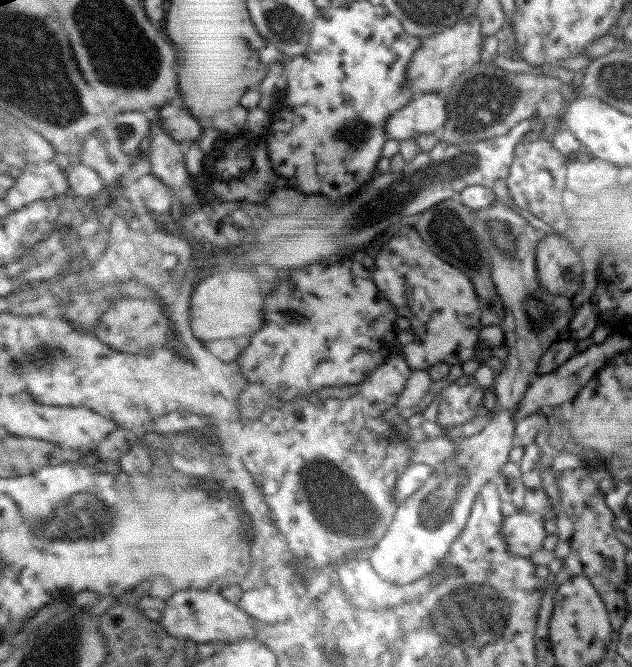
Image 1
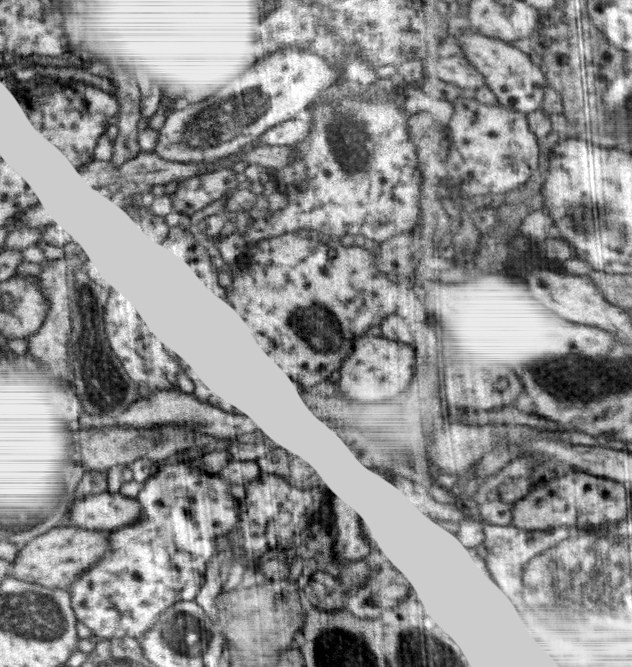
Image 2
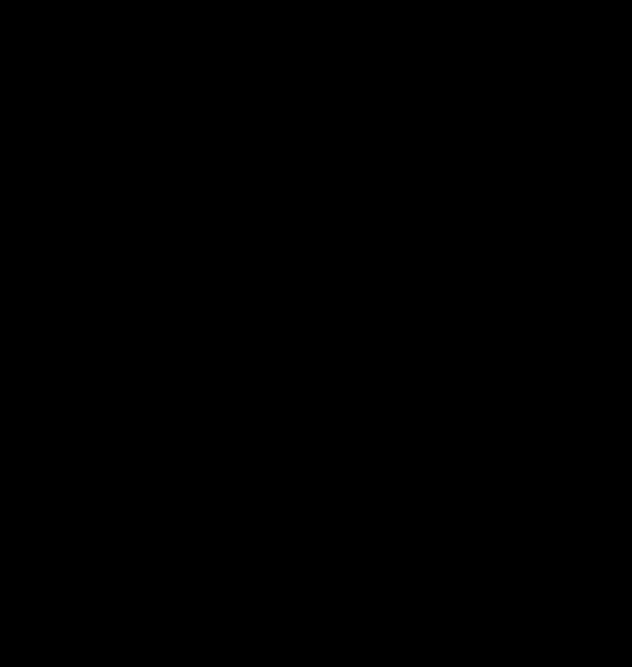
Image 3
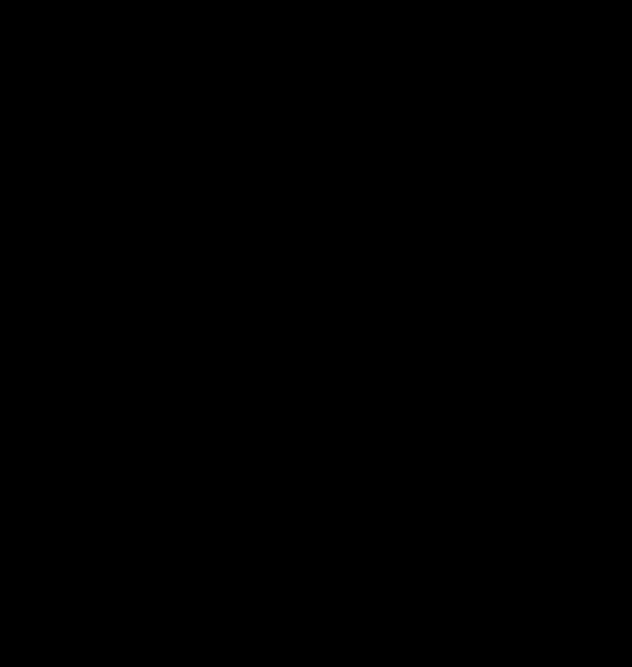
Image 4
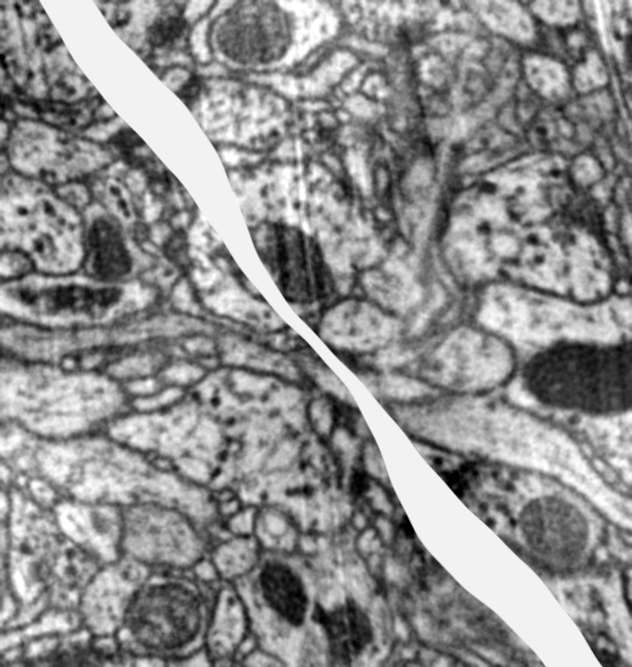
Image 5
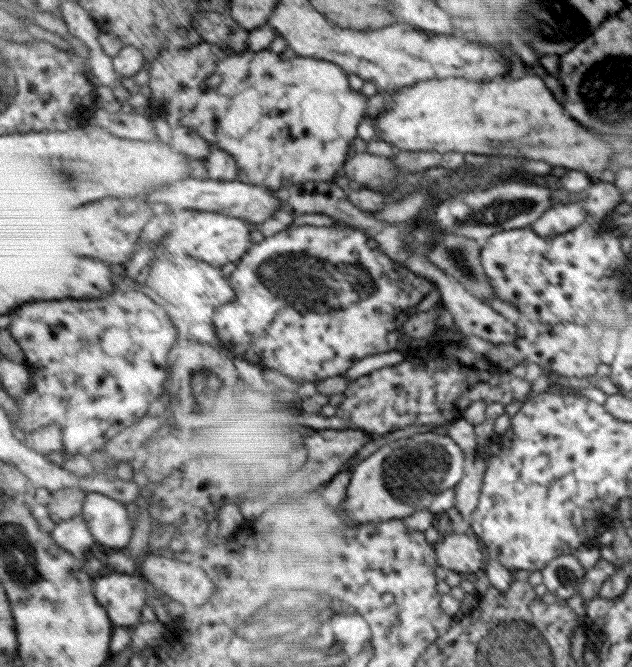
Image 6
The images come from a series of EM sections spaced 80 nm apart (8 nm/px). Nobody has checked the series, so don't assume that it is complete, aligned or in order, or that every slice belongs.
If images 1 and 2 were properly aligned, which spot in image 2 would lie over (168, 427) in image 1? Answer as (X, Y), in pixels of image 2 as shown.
(477, 271)

